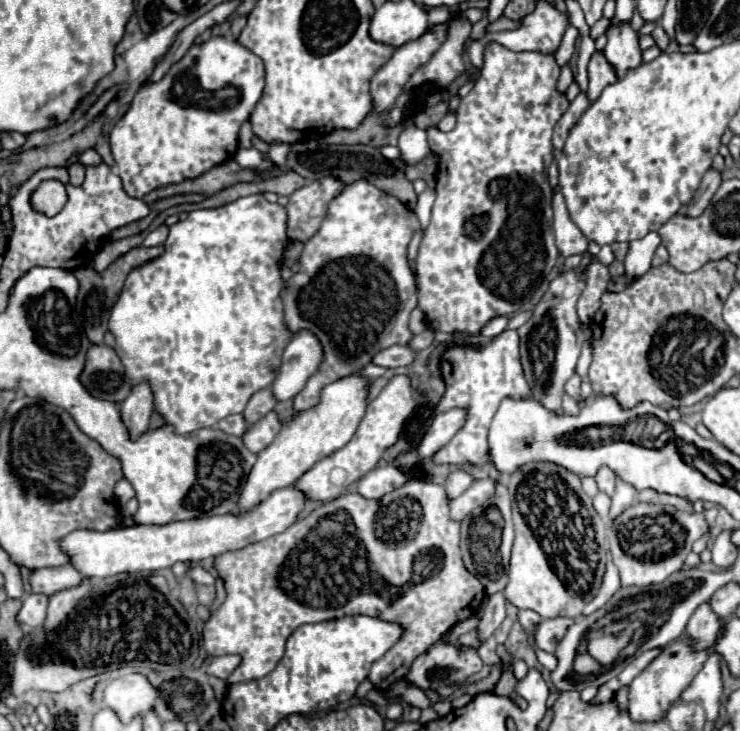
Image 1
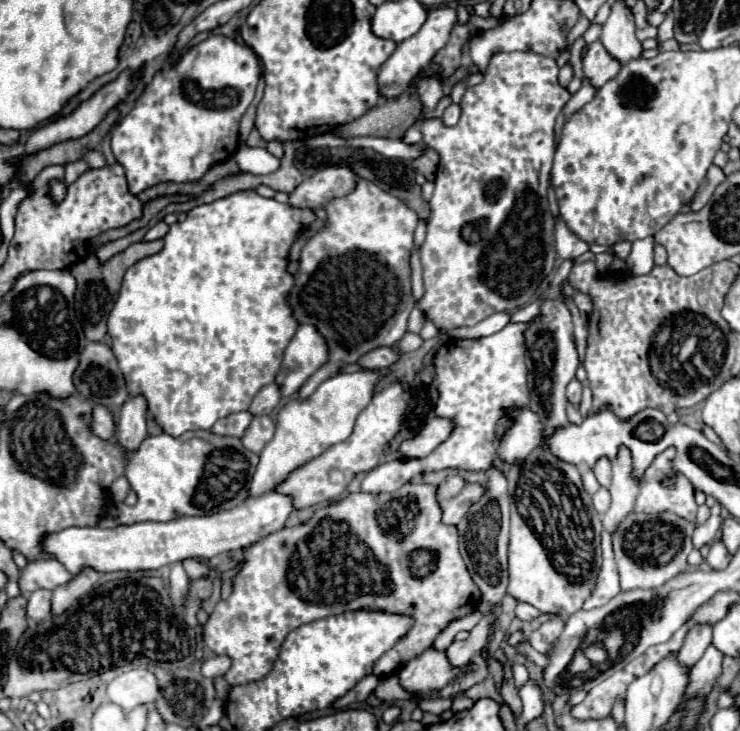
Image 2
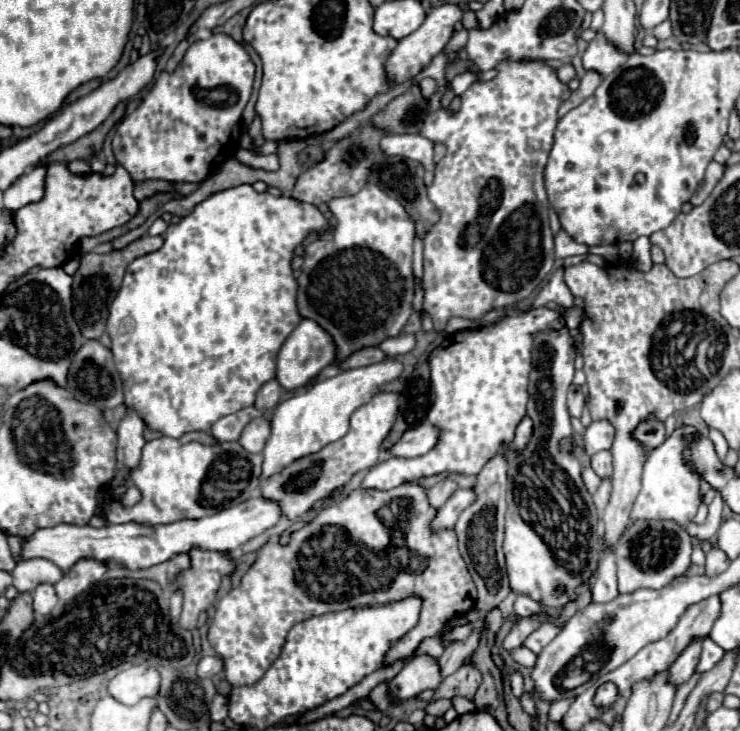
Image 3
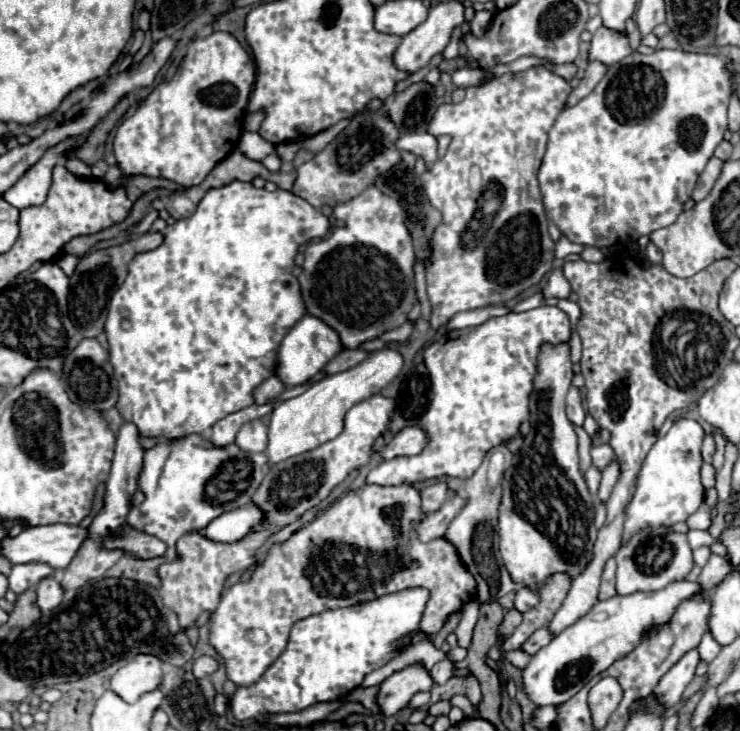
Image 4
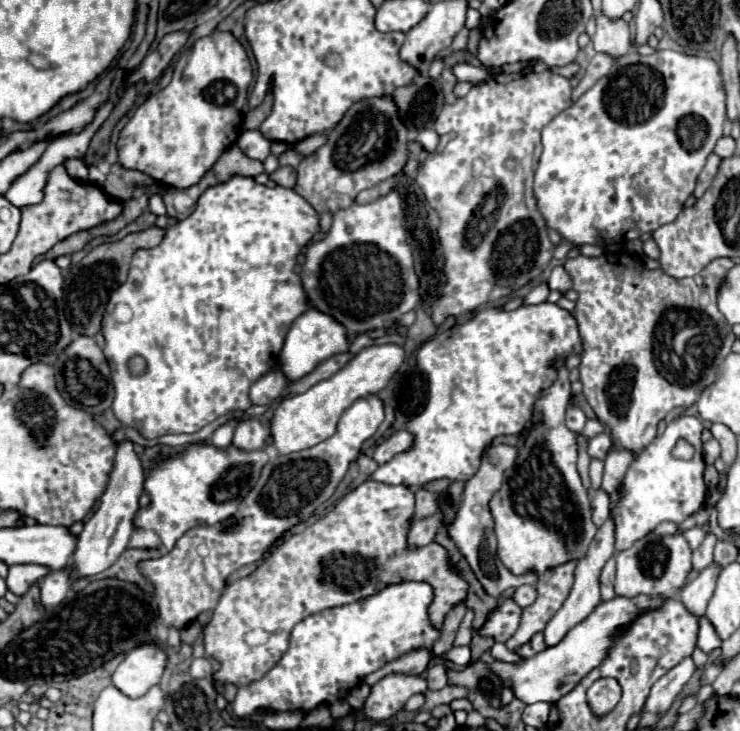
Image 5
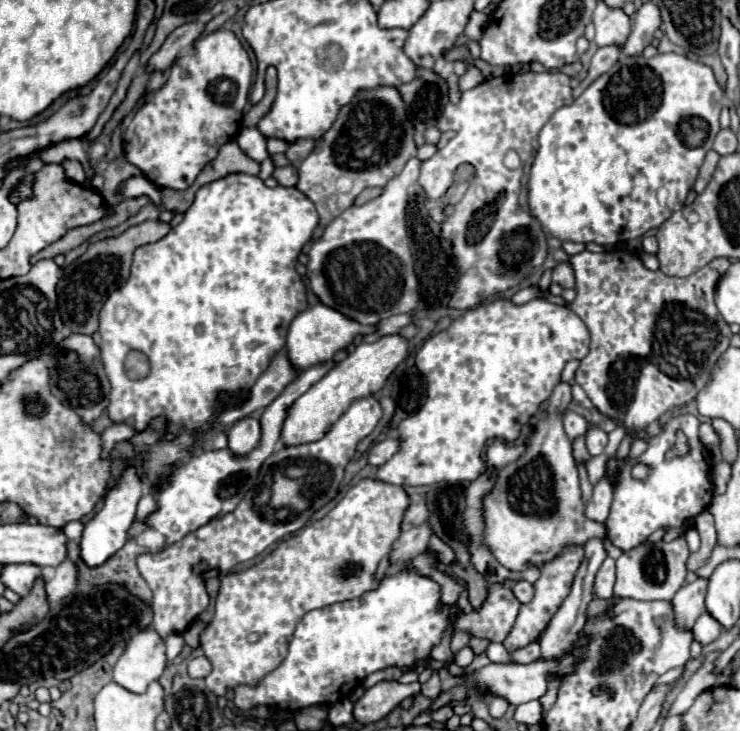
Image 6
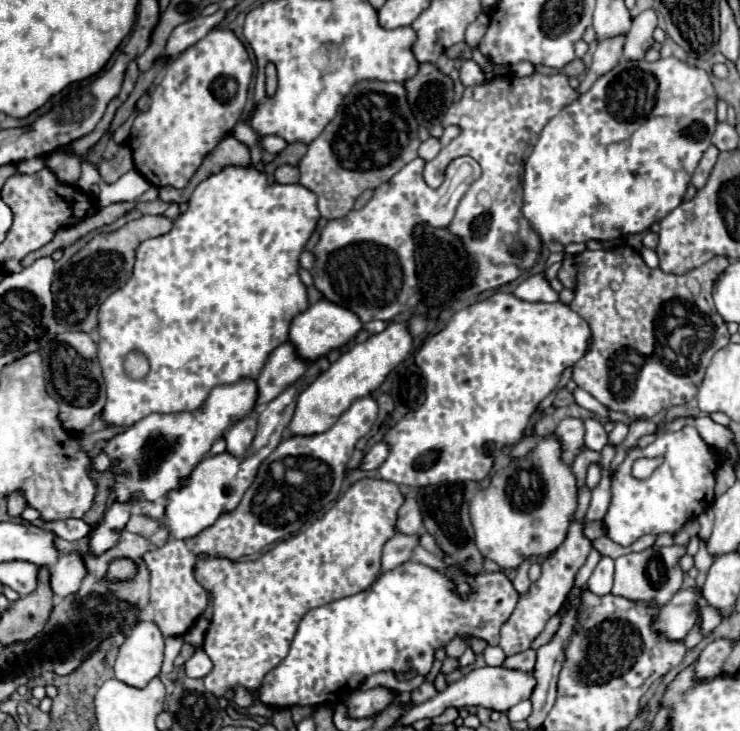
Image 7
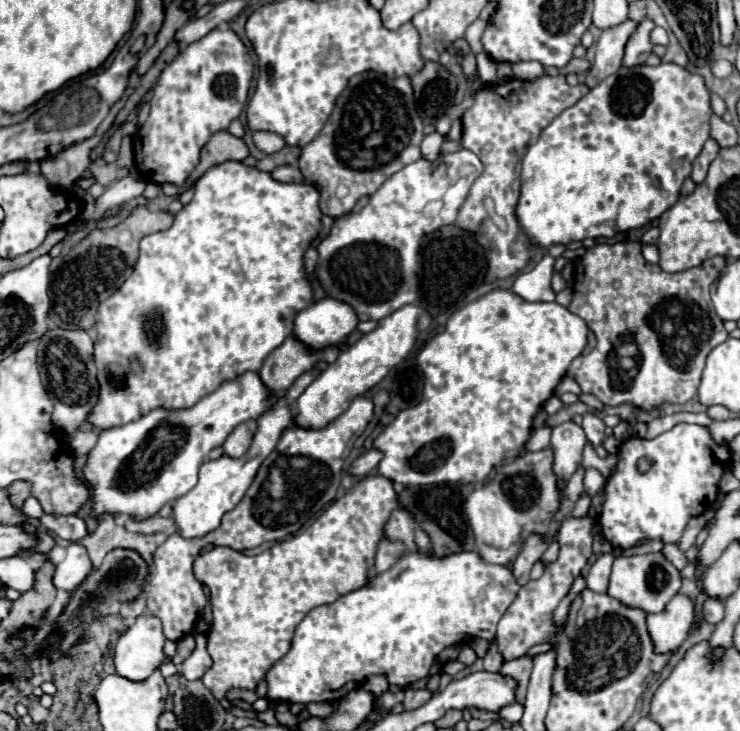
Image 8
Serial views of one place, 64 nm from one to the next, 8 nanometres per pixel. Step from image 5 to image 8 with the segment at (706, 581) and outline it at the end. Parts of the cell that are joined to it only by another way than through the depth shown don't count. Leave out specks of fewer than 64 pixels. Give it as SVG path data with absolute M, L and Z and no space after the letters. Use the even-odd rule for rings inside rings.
M676 594L662 612L648 614L646 624L654 644L654 652L666 654L676 650L684 642L692 626L692 620L694 620L694 604L690 602L688 596L682 594Z

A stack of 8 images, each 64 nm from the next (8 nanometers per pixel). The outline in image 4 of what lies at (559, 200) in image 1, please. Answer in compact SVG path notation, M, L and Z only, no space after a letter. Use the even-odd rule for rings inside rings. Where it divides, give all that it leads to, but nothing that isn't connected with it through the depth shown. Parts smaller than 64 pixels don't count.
M562 236L555 243L555 257L560 259L565 259L570 254L580 254L582 252L582 246L577 248L573 242L570 242L566 236Z

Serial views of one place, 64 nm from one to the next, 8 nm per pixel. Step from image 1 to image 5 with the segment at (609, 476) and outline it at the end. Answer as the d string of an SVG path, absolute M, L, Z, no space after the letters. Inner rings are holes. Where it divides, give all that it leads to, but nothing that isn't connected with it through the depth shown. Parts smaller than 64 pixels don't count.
M602 432L602 434L598 434L598 436L594 436L594 438L590 438L590 440L588 440L588 454L590 454L592 458L604 460L604 458L608 456L610 446L612 446L610 436L608 436L606 432Z

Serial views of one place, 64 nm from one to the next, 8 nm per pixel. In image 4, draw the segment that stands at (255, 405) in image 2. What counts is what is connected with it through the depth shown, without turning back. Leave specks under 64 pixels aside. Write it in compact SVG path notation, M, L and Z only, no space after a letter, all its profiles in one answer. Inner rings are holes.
M274 374L274 376L270 376L268 380L264 380L264 384L256 386L254 400L256 400L256 404L266 404L266 402L276 400L282 392L284 392L284 384L282 384L280 378Z

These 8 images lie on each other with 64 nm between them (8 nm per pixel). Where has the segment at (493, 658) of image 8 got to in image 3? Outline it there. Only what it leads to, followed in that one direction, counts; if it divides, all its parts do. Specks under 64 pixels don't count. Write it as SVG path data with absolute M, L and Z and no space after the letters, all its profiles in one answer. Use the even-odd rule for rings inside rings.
M520 646L520 648L512 650L510 654L512 654L512 658L514 658L520 666L528 666L528 668L532 668L534 662L536 662L536 654L534 654L532 650L528 650L526 646Z

